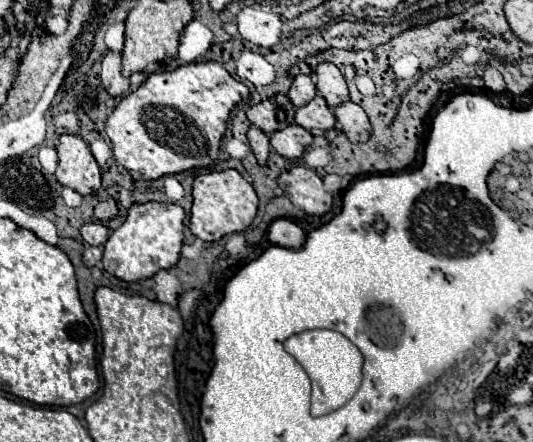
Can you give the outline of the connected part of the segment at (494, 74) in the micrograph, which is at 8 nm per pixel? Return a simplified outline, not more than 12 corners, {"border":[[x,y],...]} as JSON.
{"border":[[485,66],[483,80],[493,92],[505,92],[497,68]]}

